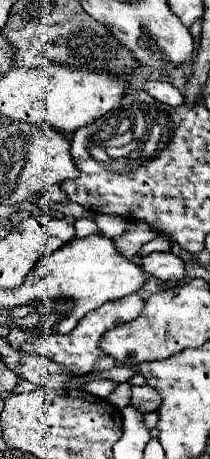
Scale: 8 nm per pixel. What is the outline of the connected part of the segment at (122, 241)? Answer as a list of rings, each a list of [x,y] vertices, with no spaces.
[[[132,221],[126,225],[126,233],[120,235],[120,237],[114,237],[114,245],[118,251],[122,251],[126,257],[134,257],[138,255],[140,247],[148,241],[152,241],[154,237],[158,237],[160,233],[156,229],[152,229],[150,225],[146,223],[140,223],[140,221]]]

